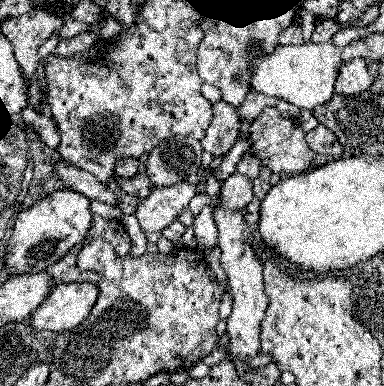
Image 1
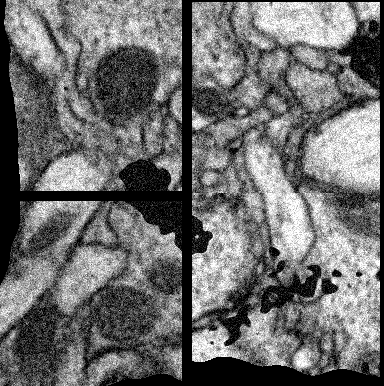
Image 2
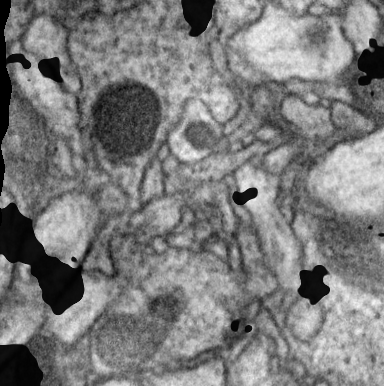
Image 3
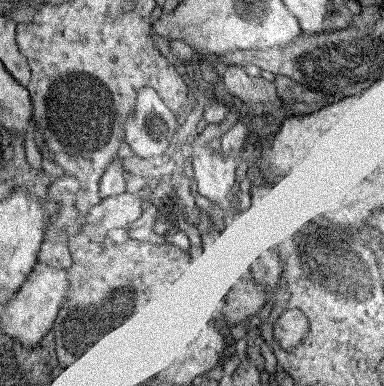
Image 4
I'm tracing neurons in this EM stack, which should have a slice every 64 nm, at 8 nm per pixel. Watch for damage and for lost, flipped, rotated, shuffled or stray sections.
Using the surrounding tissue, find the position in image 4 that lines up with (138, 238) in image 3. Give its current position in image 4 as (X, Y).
(96, 229)

